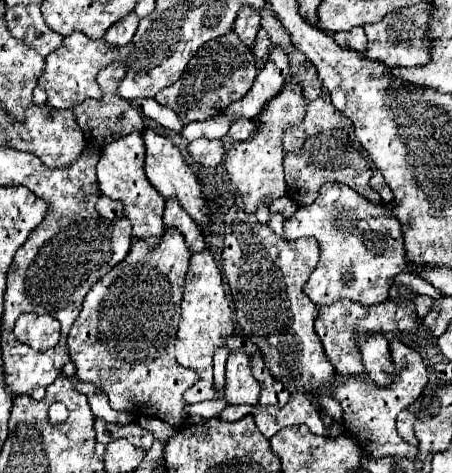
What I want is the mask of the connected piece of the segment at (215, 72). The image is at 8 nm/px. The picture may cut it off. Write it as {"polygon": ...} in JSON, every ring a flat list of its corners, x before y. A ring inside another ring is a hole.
{"polygon":[[231,31,217,41,205,43,195,53,193,61,189,61,179,81,159,91,155,95,155,101,173,109,185,125,191,121,205,121,221,115,223,109,233,101,239,101,251,89,255,77,257,77,257,67,253,51,249,47,243,47,239,37]]}

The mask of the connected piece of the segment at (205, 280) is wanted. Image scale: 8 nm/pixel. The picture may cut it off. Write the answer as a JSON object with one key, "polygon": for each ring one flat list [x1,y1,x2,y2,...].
{"polygon":[[209,249,191,255,191,267,185,277,185,291,181,301,181,323,177,331,177,361,179,365,193,369,197,373,197,383,185,391,187,403,199,403,207,399,217,399,213,389,213,353,219,347,227,345,227,339,233,335,233,319,223,289,221,273,215,265,213,253]]}

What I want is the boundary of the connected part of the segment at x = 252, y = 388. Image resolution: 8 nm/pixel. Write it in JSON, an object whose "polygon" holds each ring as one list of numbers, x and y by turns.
{"polygon":[[241,351,229,353,225,399,229,405,257,405,261,393,259,381,251,375,249,357]]}

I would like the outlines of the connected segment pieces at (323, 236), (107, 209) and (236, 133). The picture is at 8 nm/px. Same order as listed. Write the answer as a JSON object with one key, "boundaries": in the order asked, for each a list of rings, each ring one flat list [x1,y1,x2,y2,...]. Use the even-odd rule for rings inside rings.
{"boundaries":[[[325,183,319,191,319,197,313,205,299,207,291,219,285,221,285,237,315,237,321,247,321,257,311,277,307,279,303,291,317,305,331,305,339,299,351,299,365,307,381,303,381,295,389,293,389,281,401,273,401,261,405,259,403,251,403,229,397,223,393,207,369,203,365,197,357,195,345,183]],[[101,195,99,201,97,201,97,213,105,219,117,219,117,217,123,215,123,203]],[[237,119,229,129,229,137,235,141,247,141,253,129,255,129,255,123,251,119]]]}

